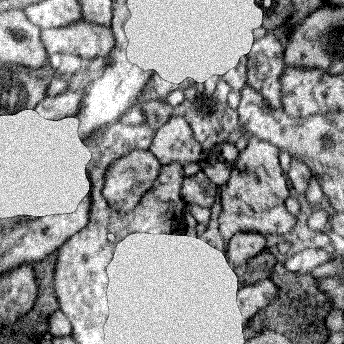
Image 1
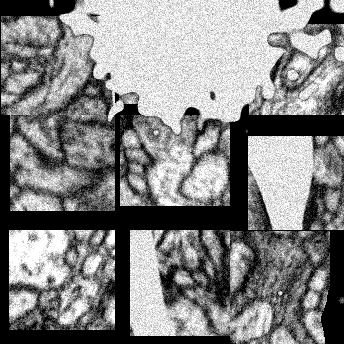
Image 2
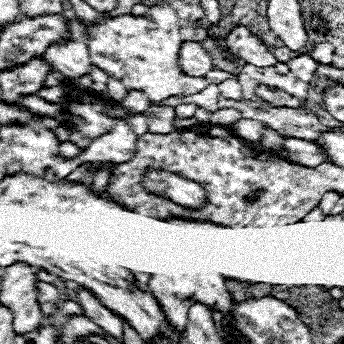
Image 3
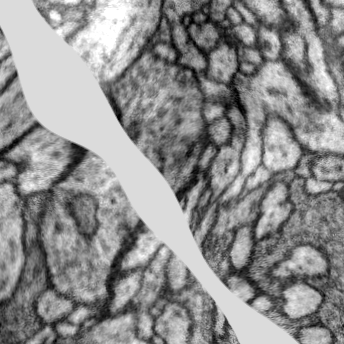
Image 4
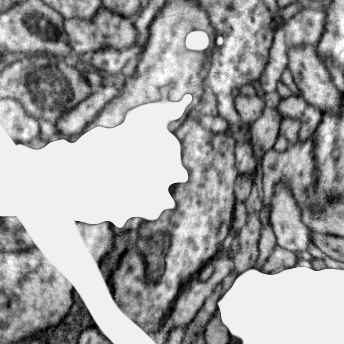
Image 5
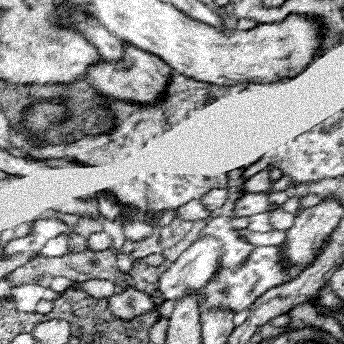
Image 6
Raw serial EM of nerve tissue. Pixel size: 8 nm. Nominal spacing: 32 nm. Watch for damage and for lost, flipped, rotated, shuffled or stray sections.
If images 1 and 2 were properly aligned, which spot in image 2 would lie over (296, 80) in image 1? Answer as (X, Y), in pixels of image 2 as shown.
(74, 128)

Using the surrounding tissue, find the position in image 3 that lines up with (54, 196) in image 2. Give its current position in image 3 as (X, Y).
(89, 30)

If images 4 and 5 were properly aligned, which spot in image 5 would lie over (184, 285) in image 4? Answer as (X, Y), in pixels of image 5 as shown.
(225, 343)

